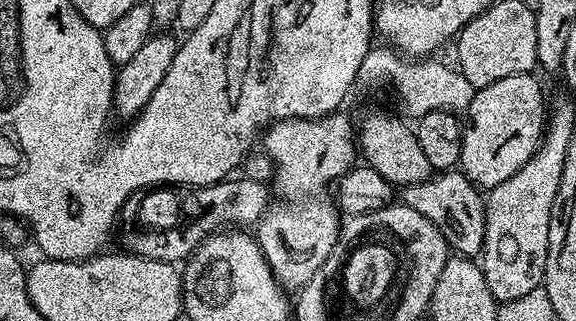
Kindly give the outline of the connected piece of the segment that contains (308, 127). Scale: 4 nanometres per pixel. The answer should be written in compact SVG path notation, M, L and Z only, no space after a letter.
M330 112L318 120L278 120L263 136L263 151L273 160L275 169L271 188L281 195L281 201L274 203L260 219L255 239L273 277L286 290L305 287L319 266L327 262L341 233L343 220L337 217L338 205L325 191L330 191L331 185L354 167L353 159L359 156L354 121L352 124L343 113Z

